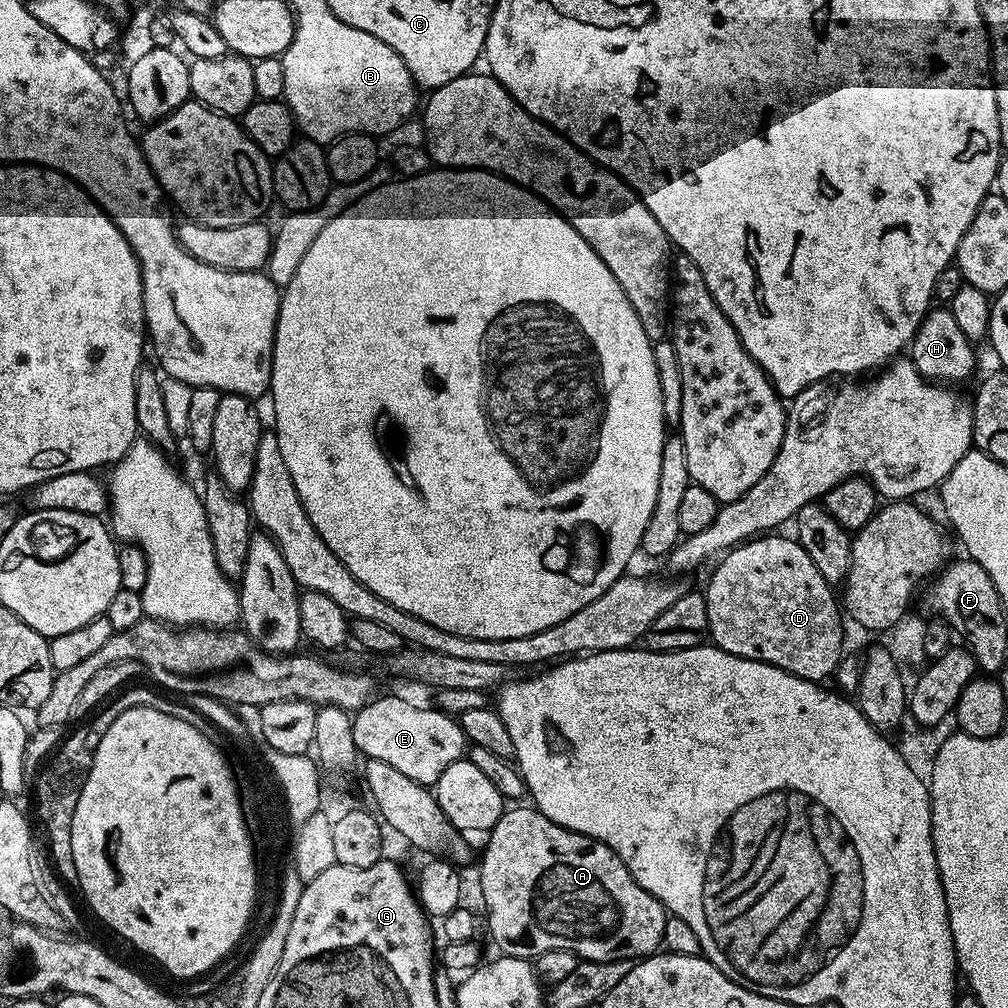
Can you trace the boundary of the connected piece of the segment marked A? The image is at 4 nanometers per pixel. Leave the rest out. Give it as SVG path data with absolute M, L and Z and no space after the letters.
M509 807L487 833L484 857L478 860L485 895L488 932L505 956L535 958L550 950L573 952L580 960L639 961L663 945L666 909L626 870L622 858L600 840L558 826L535 807Z

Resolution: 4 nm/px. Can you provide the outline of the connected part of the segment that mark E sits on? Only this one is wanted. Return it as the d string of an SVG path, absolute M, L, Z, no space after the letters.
M379 696L352 716L357 753L394 766L394 770L406 774L406 778L414 778L414 782L435 785L442 770L465 755L466 737L459 723L439 707L419 708L400 696Z

